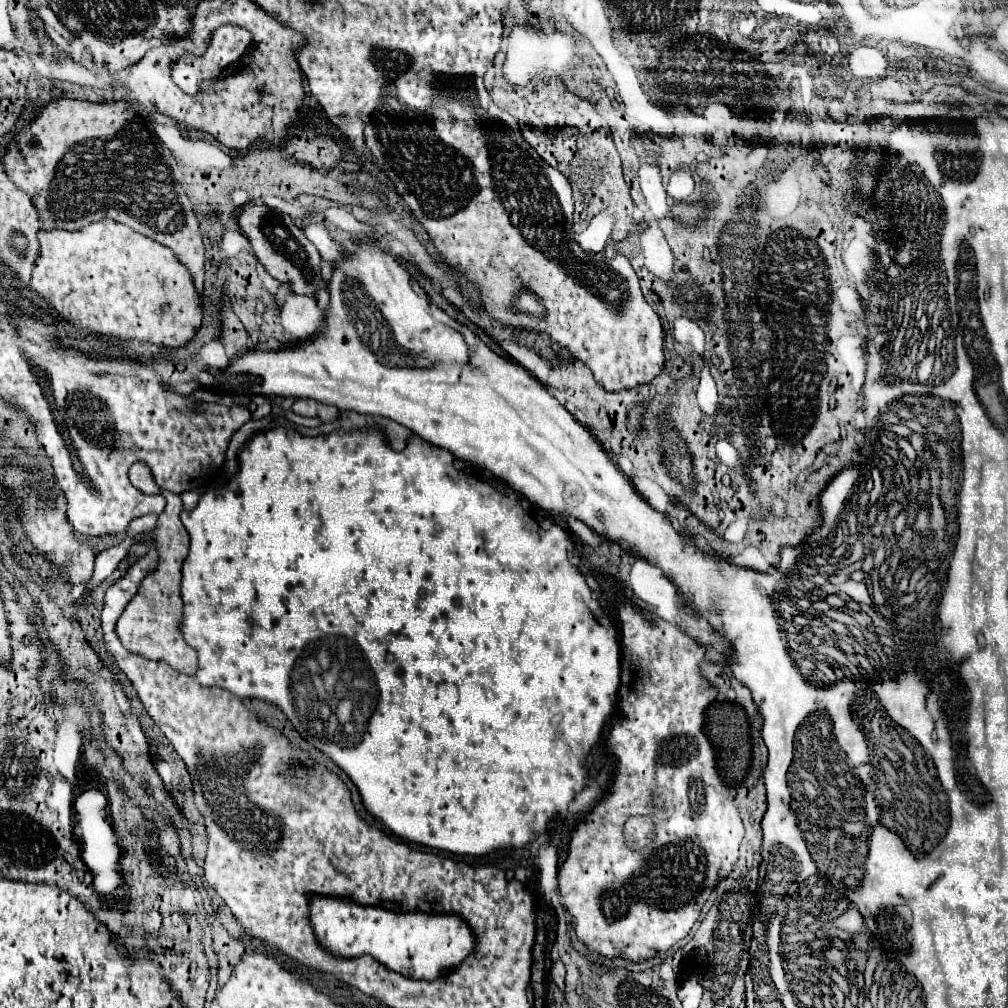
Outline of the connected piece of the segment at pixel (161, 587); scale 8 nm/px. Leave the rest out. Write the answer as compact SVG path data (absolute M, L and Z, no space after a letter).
M160 488L160 494L166 498L166 508L158 516L158 522L154 530L150 532L148 540L140 540L138 544L142 548L156 548L158 550L158 564L154 570L146 574L146 578L140 584L138 594L128 602L124 612L118 618L116 624L116 636L134 654L140 654L148 660L164 660L170 664L174 670L182 674L196 674L198 668L198 656L196 650L192 650L178 628L180 618L182 618L182 598L180 598L180 568L182 562L188 554L190 546L190 534L186 532L184 524L180 522L180 512L182 512L182 500L178 494L172 494L164 488Z

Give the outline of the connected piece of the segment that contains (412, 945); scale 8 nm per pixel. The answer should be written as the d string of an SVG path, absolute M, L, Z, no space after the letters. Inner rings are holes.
M314 894L308 898L308 920L318 944L338 958L372 956L388 970L412 980L438 980L468 958L476 946L472 928L456 914L406 912L396 914L376 906L360 906L352 900Z

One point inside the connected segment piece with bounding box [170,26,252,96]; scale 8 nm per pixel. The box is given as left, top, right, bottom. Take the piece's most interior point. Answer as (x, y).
(228, 44)

